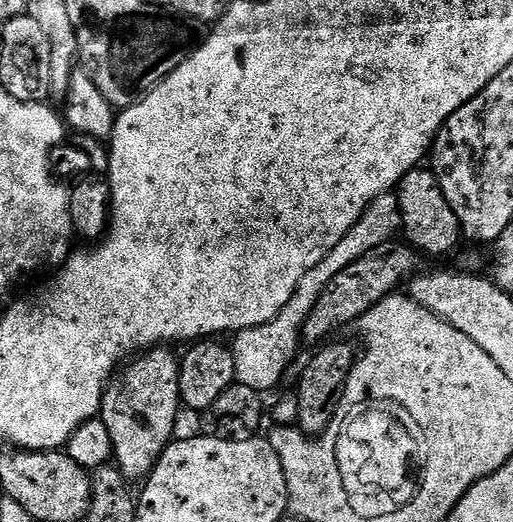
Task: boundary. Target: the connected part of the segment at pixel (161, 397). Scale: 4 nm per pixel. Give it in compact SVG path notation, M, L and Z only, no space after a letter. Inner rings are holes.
M148 349L136 354L130 360L127 368L124 366L108 382L107 390L103 392L103 405L101 418L105 429L109 431L111 449L114 462L128 480L146 480L147 476L155 469L155 463L163 454L163 450L176 438L175 422L181 412L181 400L179 398L179 365L180 360L171 349Z

